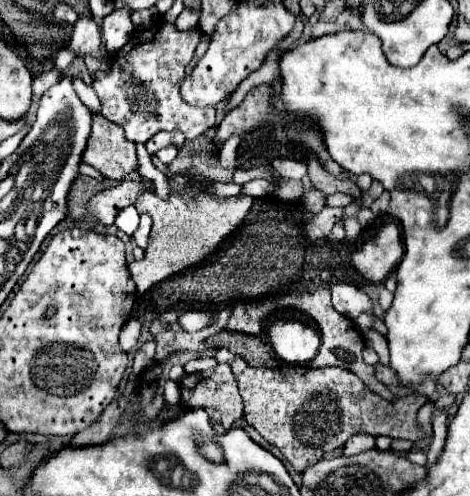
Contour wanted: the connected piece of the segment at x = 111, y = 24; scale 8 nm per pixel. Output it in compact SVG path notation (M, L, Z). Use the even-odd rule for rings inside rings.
M121 7L121 9L113 9L113 13L109 13L103 19L105 47L113 47L113 53L117 53L117 49L121 49L133 33L131 13L133 13L133 9Z

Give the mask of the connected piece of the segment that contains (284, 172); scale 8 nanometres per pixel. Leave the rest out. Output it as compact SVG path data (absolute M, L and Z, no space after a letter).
M273 159L273 167L281 177L287 179L301 179L307 173L307 163L295 161L295 159Z

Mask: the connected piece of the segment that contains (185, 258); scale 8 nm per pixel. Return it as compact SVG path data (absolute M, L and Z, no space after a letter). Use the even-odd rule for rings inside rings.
M189 171L177 173L169 179L169 199L159 199L157 193L146 192L138 197L136 208L139 214L149 213L153 220L153 229L149 235L149 245L141 261L129 263L131 277L137 285L139 293L145 293L151 285L179 273L191 265L201 263L213 253L223 237L235 231L251 209L251 197L217 197L209 185L203 185L203 177L195 177ZM173 187L181 187L193 195L193 201L185 201L181 195L173 191Z

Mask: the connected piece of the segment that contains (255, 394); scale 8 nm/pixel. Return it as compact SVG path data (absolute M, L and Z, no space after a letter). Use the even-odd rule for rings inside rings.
M247 367L239 375L239 391L243 397L243 413L247 423L253 425L271 445L279 447L283 457L299 473L317 463L325 453L343 447L355 433L401 437L413 443L423 437L423 433L417 429L415 415L419 407L427 403L425 397L405 395L397 397L395 401L385 401L369 391L365 383L357 379L357 375L341 367Z

